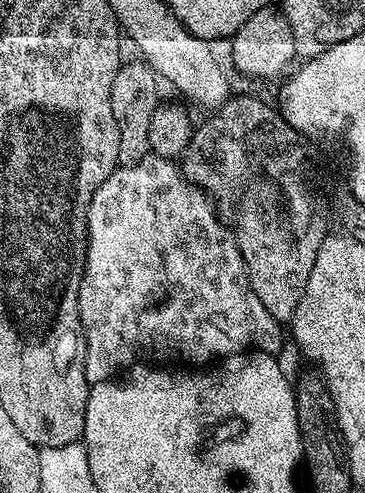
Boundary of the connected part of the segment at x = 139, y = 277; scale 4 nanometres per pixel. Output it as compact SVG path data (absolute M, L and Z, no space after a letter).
M150 153L137 163L117 166L110 177L106 177L106 181L98 185L92 200L88 202L88 241L82 254L84 271L80 274L78 285L78 313L80 323L84 326L84 372L89 384L119 376L125 369L141 361L163 361L168 365L208 365L227 356L247 352L249 348L265 351L267 355L276 355L279 352L281 324L277 316L266 305L262 305L262 301L258 301L258 293L252 291L235 234L220 220L208 194L201 187L189 183L183 170L171 159Z

